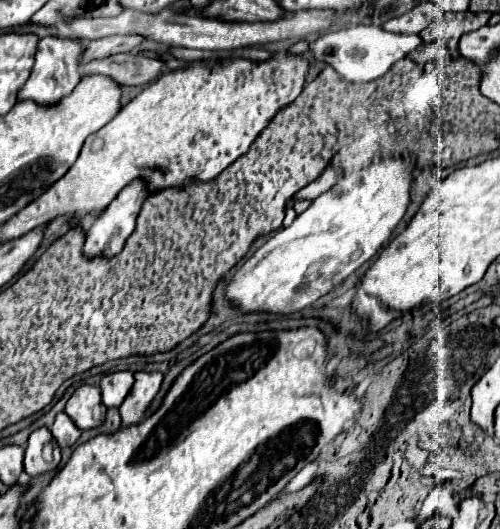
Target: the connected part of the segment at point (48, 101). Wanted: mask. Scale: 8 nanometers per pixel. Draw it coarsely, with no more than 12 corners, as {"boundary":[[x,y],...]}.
{"boundary":[[44,37],[18,101],[56,105],[80,81],[82,41]]}

